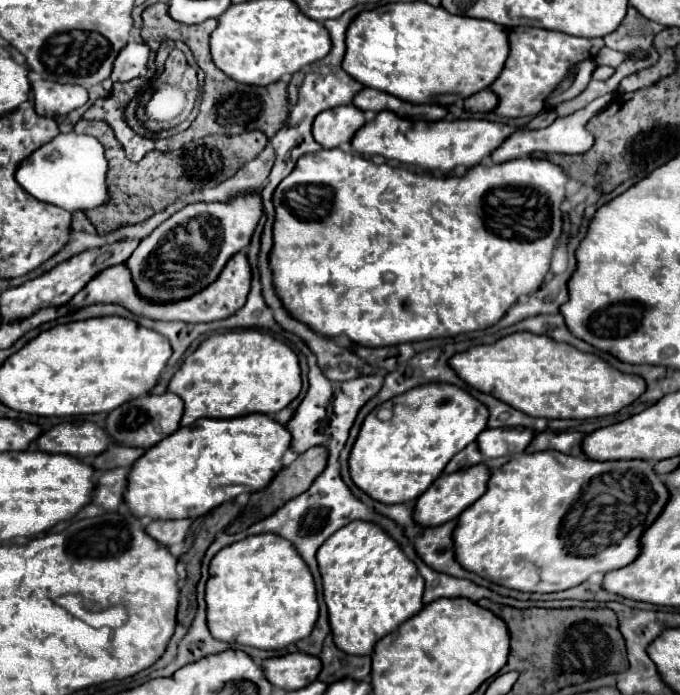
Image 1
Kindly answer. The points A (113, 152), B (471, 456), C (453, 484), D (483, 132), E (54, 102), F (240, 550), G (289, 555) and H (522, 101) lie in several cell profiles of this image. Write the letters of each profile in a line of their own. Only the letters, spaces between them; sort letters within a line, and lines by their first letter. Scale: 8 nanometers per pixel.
A
B
C
D
E
F G
H

